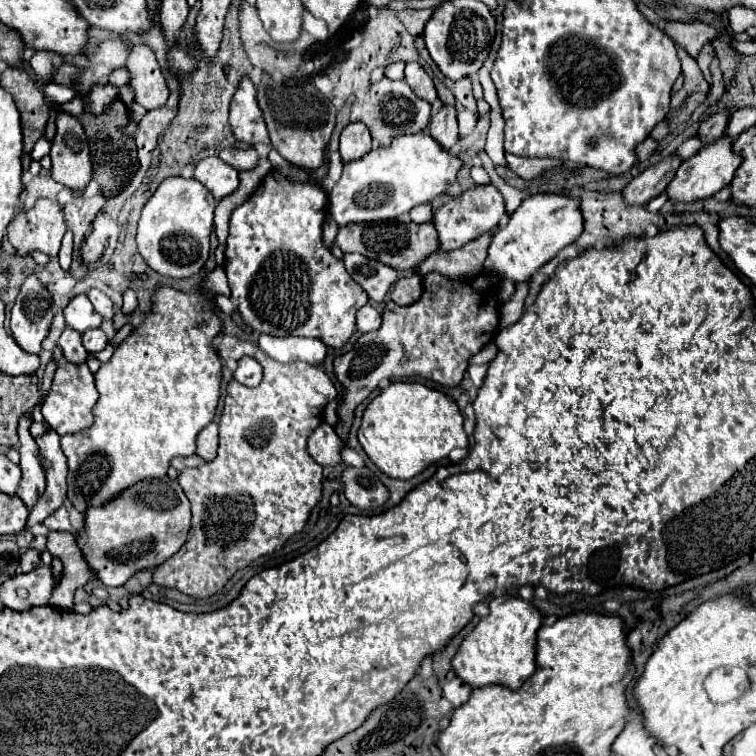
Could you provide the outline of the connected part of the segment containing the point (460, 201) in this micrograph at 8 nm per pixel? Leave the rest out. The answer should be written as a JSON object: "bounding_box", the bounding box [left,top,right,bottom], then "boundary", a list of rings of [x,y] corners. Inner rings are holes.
{"bounding_box":[433,184,507,252],"boundary":[[[483,184],[483,186],[475,186],[475,188],[465,190],[463,194],[453,198],[451,202],[443,204],[433,214],[433,226],[439,236],[439,248],[449,252],[449,250],[457,250],[459,246],[465,246],[467,242],[479,238],[483,232],[495,230],[505,214],[507,214],[505,200],[493,184]]]}

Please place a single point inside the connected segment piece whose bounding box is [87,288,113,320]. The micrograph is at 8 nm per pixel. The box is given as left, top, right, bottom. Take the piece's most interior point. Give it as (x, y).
(102, 302)

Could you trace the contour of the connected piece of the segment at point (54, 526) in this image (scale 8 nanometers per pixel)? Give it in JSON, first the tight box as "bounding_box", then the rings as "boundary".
{"bounding_box":[43,506,71,530],"boundary":[[[61,506],[61,508],[59,508],[59,510],[55,510],[51,516],[47,516],[47,518],[45,518],[43,526],[45,526],[47,530],[71,530],[67,510]]]}

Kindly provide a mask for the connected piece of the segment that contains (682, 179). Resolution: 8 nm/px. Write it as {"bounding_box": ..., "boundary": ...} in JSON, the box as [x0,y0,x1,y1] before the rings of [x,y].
{"bounding_box":[667,136,741,202],"boundary":[[[723,136],[721,140],[711,142],[711,146],[703,146],[697,154],[693,154],[689,160],[685,160],[679,166],[679,170],[677,170],[675,178],[673,178],[667,194],[675,202],[693,202],[697,198],[713,196],[721,188],[731,184],[731,180],[733,180],[733,176],[735,176],[739,166],[741,166],[741,154],[737,154],[733,150],[733,138],[731,136]]]}

